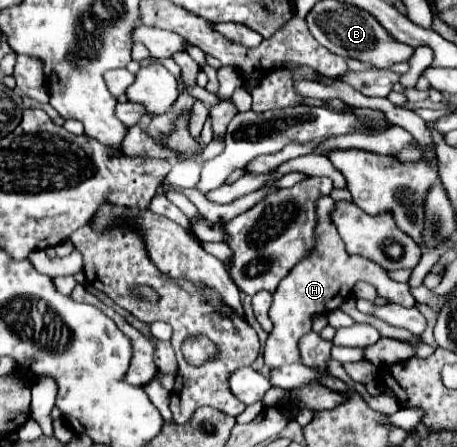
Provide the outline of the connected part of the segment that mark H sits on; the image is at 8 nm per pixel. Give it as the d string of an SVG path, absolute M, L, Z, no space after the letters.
M330 195L320 197L316 202L316 214L318 228L315 230L318 244L312 256L304 258L300 264L296 264L290 274L280 282L280 288L274 294L274 302L270 308L270 320L274 324L274 330L270 332L262 358L266 366L282 366L282 364L292 364L300 360L298 352L298 340L312 330L312 318L318 314L328 314L348 298L350 288L358 280L364 280L372 284L378 290L378 296L384 298L390 304L400 304L400 306L414 306L416 300L410 296L410 286L400 284L388 278L386 270L380 268L378 264L364 260L362 256L350 256L344 250L344 242L338 236L336 226L332 224L331 213L334 210L334 200Z

